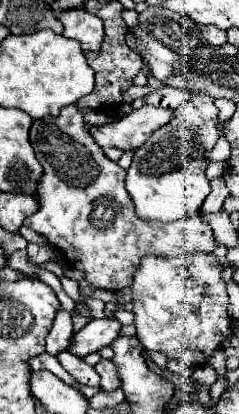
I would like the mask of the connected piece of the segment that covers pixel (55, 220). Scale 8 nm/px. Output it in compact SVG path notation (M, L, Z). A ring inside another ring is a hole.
M68 105L60 111L58 117L46 117L32 123L30 129L30 143L36 151L36 159L44 167L44 175L38 183L38 213L30 215L24 225L44 235L68 261L70 267L84 273L84 279L96 287L106 291L120 291L124 287L130 287L134 271L140 265L140 259L144 255L186 255L192 251L214 251L214 235L210 227L198 217L186 217L174 223L146 223L134 213L134 203L124 187L126 169L122 169L118 163L110 161L104 151L94 143L94 139L88 135L82 119L82 111L76 105Z

